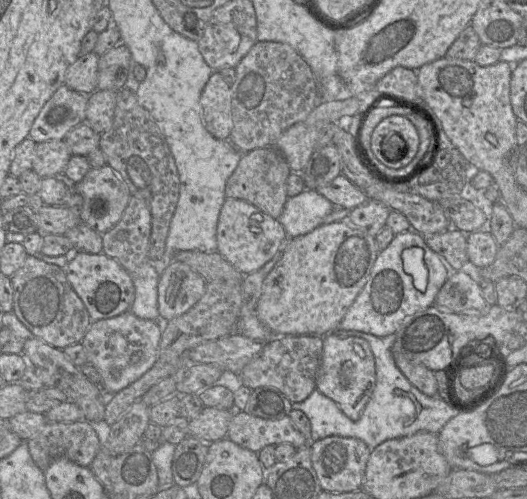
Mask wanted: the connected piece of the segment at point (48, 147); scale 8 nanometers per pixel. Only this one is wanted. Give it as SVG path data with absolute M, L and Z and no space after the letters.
M63 139L36 143L32 170L41 178L63 174L71 156Z

